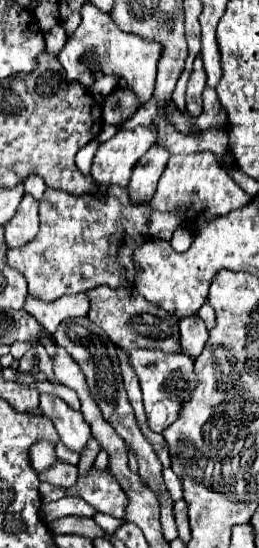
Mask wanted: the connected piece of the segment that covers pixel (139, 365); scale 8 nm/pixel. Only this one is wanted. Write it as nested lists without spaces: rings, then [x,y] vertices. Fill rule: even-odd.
[[[135,349],[131,351],[129,359],[141,381],[149,427],[155,433],[163,433],[179,417],[183,401],[189,401],[197,387],[193,361],[181,353],[161,353],[161,351],[149,351],[149,349]]]

